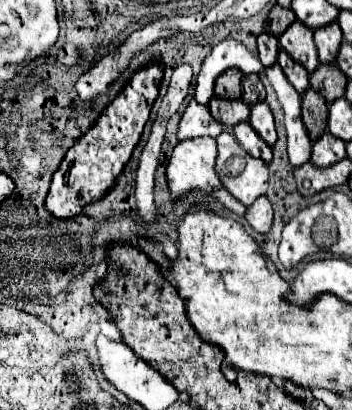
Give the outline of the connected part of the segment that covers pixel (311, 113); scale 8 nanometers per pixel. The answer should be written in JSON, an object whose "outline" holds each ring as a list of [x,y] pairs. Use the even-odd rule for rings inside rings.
{"outline":[[[309,87],[303,93],[301,109],[303,109],[303,123],[309,131],[309,137],[315,141],[327,129],[327,101],[315,89]]]}

